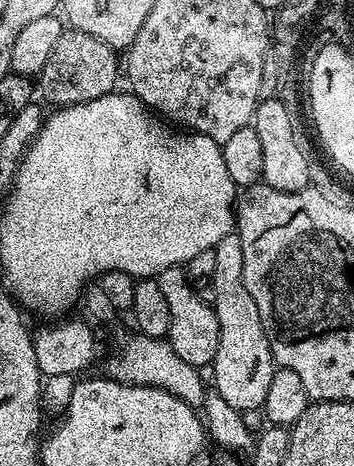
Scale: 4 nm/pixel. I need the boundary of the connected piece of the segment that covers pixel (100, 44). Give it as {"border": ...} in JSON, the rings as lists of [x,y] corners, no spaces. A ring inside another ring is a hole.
{"border":[[[73,29],[63,30],[60,41],[52,48],[51,55],[48,56],[44,69],[36,77],[36,87],[42,90],[42,95],[48,102],[54,103],[55,108],[71,107],[80,105],[88,101],[96,101],[100,97],[111,94],[120,79],[120,55],[113,47],[109,47],[100,37],[92,37],[92,33],[80,33]]]}

